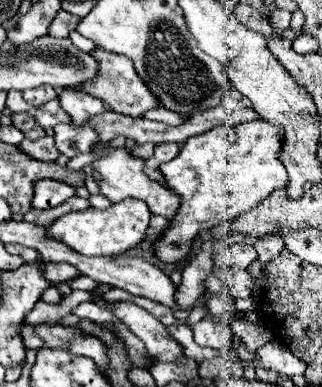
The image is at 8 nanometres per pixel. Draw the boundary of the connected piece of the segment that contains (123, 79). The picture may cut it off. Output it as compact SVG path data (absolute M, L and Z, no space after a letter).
M100 47L92 55L100 63L100 73L98 73L98 77L94 81L90 81L86 85L80 85L76 89L98 97L108 109L112 109L116 113L122 113L122 115L130 115L130 117L142 117L148 109L160 107L160 101L156 101L154 93L148 87L144 87L144 81L138 77L136 69L134 69L134 65L132 65L132 61L128 57L104 51Z

